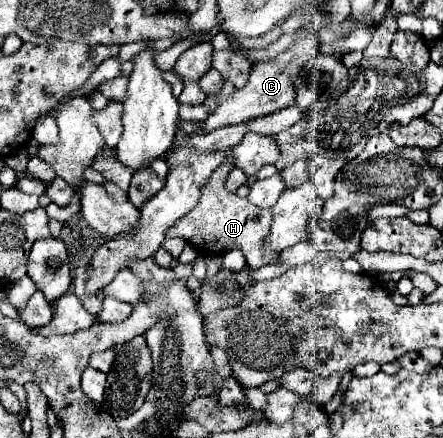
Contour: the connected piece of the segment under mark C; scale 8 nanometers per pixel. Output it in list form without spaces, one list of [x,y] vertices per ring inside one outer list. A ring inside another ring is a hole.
[[[302,32],[300,38],[296,40],[296,44],[294,44],[292,48],[288,48],[288,50],[282,52],[282,54],[278,54],[278,64],[260,62],[260,64],[252,66],[252,72],[250,72],[250,78],[248,78],[246,86],[236,88],[228,98],[224,98],[224,100],[206,116],[206,120],[196,122],[196,132],[198,132],[198,130],[202,130],[202,132],[212,132],[212,130],[222,128],[222,126],[242,124],[242,122],[248,122],[248,120],[254,120],[254,118],[260,118],[260,116],[268,116],[268,114],[272,114],[272,112],[278,112],[278,110],[290,106],[290,104],[294,102],[294,98],[296,98],[292,80],[294,80],[294,76],[298,74],[298,70],[300,70],[304,64],[308,64],[310,60],[316,58],[318,46],[320,46],[320,38],[316,36],[316,32]]]

